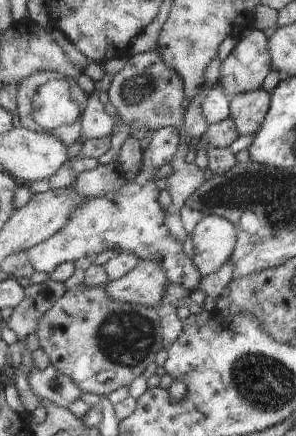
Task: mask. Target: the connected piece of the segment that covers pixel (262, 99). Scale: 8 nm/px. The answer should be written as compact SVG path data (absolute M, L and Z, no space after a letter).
M259 88L250 92L228 96L229 118L237 135L251 135L262 124L270 104L270 94Z

